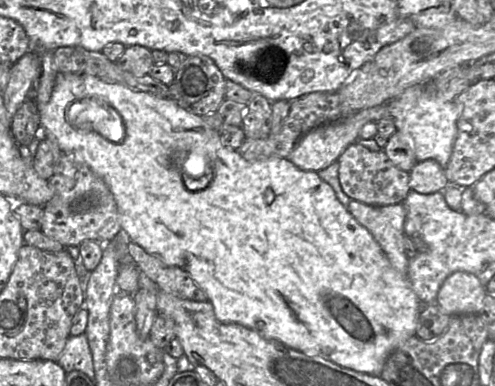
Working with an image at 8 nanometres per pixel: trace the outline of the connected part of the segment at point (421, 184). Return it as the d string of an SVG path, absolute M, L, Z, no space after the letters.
M433 159L417 162L409 172L410 190L420 194L443 192L449 184L445 169Z

